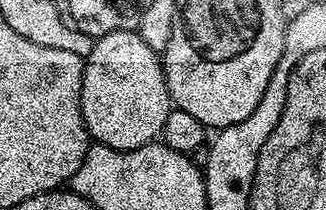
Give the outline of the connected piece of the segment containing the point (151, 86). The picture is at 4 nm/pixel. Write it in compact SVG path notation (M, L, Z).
M118 29L100 36L83 62L81 112L90 140L120 151L134 151L154 142L161 134L163 121L167 121L167 113L174 110L158 52L152 51L136 30Z

